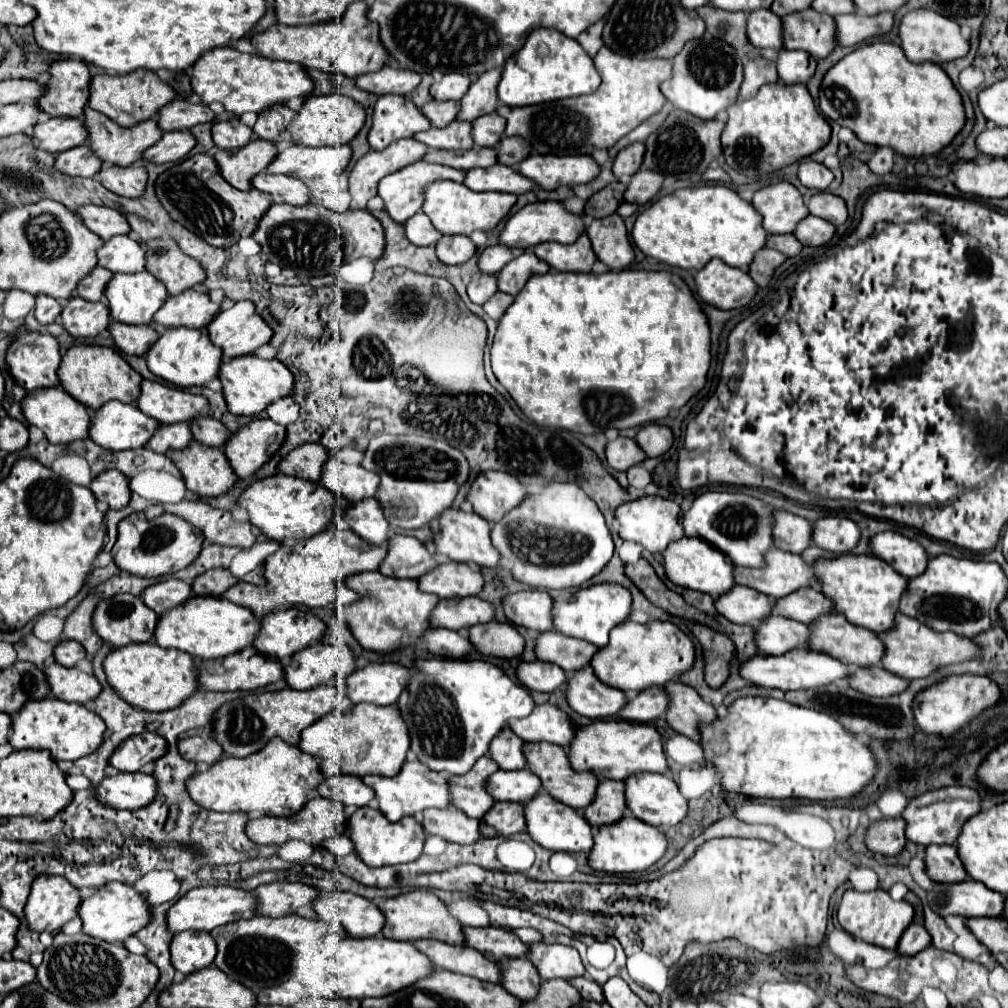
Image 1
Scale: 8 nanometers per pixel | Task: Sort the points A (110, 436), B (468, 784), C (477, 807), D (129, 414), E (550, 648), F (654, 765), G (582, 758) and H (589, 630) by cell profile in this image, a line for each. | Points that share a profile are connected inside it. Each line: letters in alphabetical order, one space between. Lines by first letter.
A D
B C
E
F G
H

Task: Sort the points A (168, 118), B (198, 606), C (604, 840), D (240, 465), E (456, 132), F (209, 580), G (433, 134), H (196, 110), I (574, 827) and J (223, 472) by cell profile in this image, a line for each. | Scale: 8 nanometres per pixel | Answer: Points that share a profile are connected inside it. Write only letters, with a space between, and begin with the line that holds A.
A H
B
C
D
E G
F
I
J

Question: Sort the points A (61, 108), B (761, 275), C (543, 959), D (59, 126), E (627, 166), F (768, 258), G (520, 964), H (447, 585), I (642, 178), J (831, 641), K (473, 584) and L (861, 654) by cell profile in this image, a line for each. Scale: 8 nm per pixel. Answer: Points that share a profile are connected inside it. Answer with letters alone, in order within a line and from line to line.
A
B F
C
D
E
G
H K
I
J L

